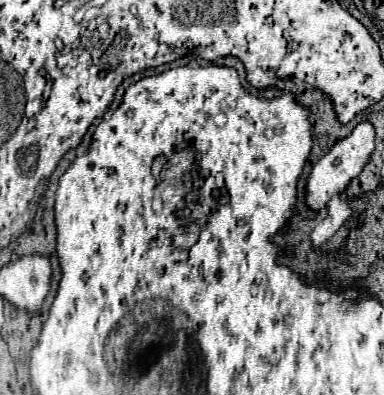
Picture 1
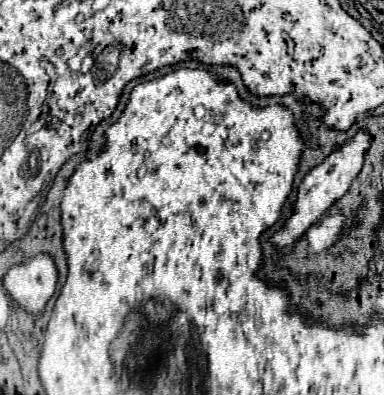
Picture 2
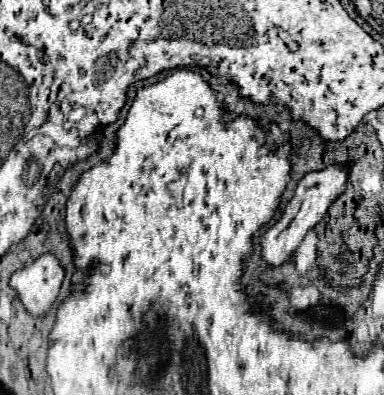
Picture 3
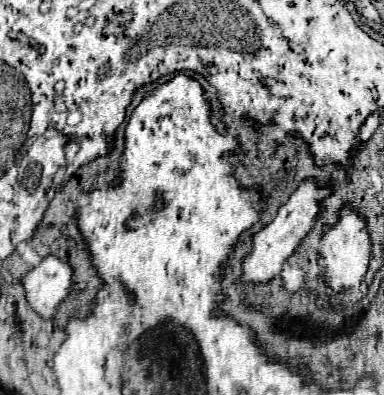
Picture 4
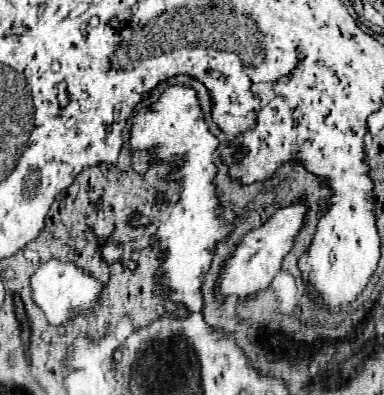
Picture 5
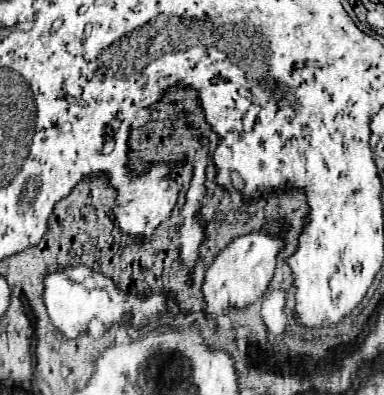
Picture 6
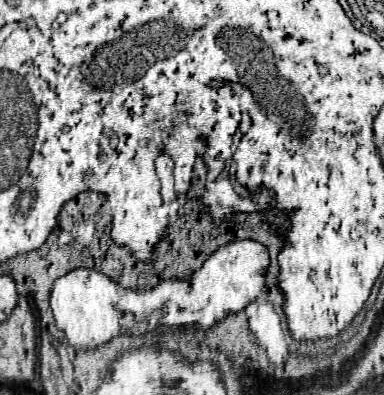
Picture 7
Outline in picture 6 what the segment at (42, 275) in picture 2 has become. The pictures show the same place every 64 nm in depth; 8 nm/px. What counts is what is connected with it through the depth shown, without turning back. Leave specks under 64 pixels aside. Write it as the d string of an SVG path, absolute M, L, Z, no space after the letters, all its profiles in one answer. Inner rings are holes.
M72 266L60 272L48 274L44 278L44 304L50 314L50 322L70 340L88 332L92 318L100 320L106 328L110 328L122 322L122 318L114 318L114 316L128 316L128 314L134 314L136 310L166 310L168 308L168 312L180 314L180 304L174 296L170 296L168 290L160 290L152 294L124 292L110 278L86 266Z

